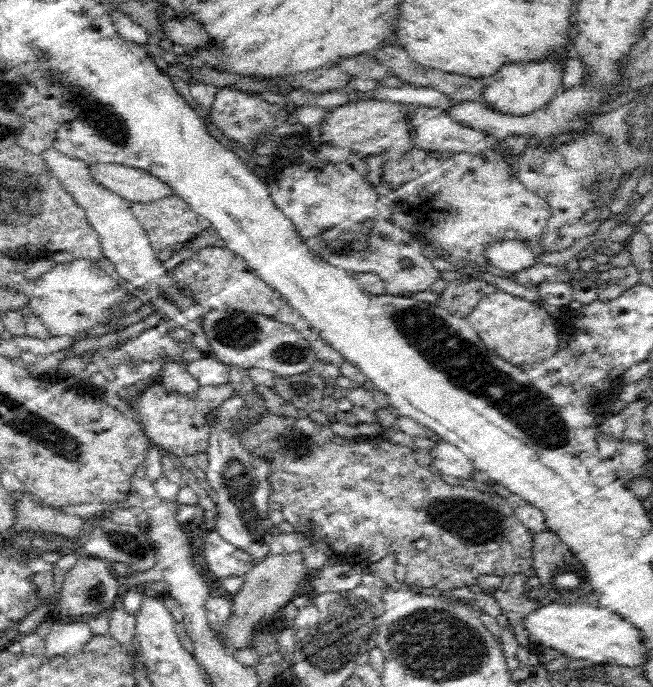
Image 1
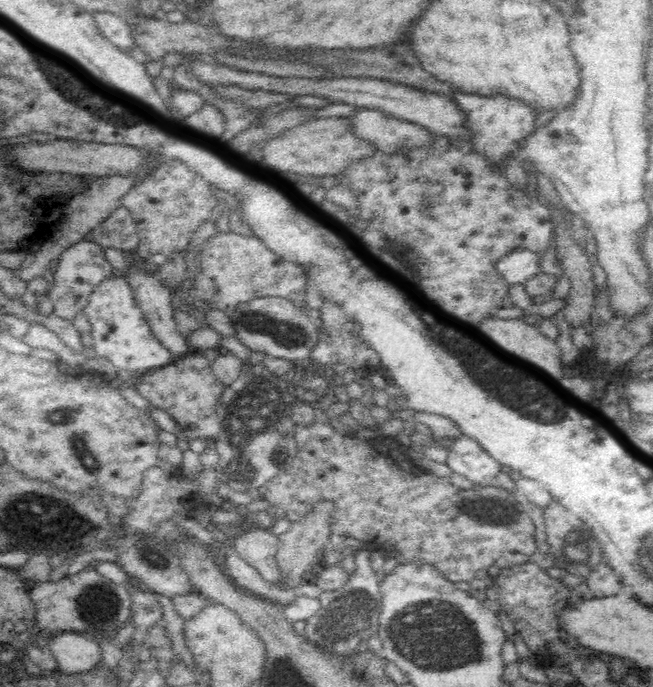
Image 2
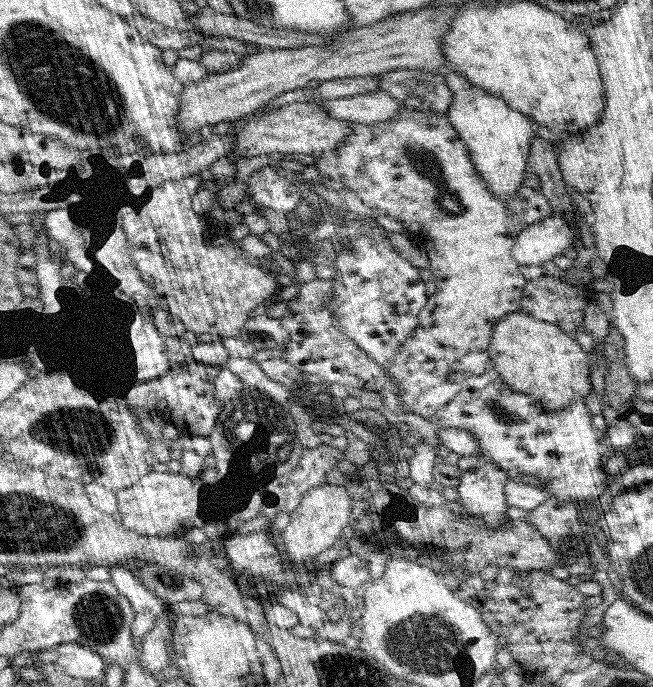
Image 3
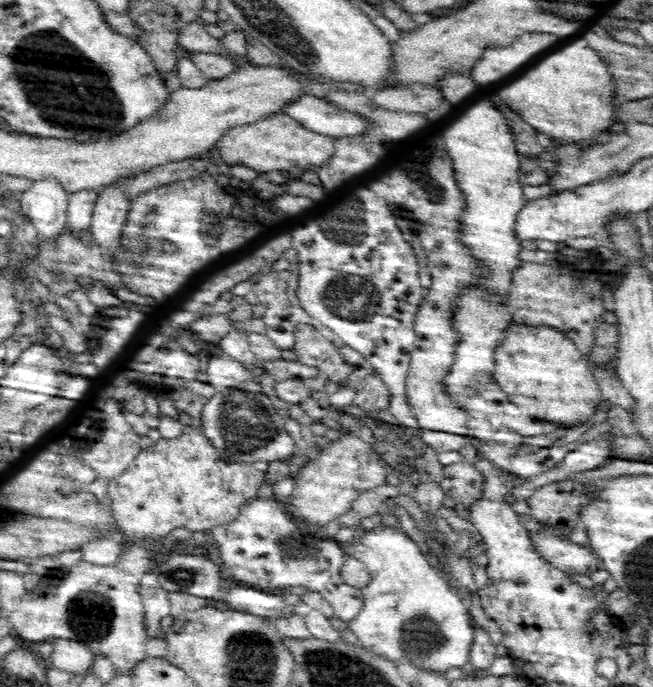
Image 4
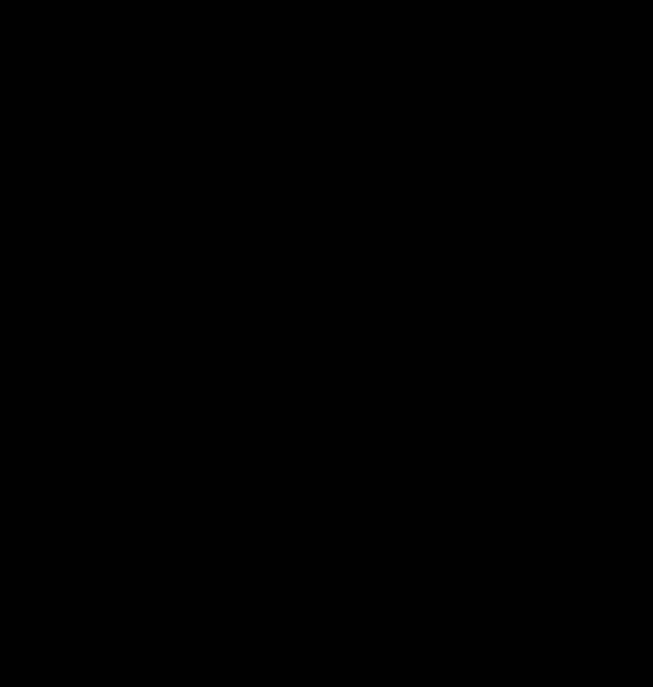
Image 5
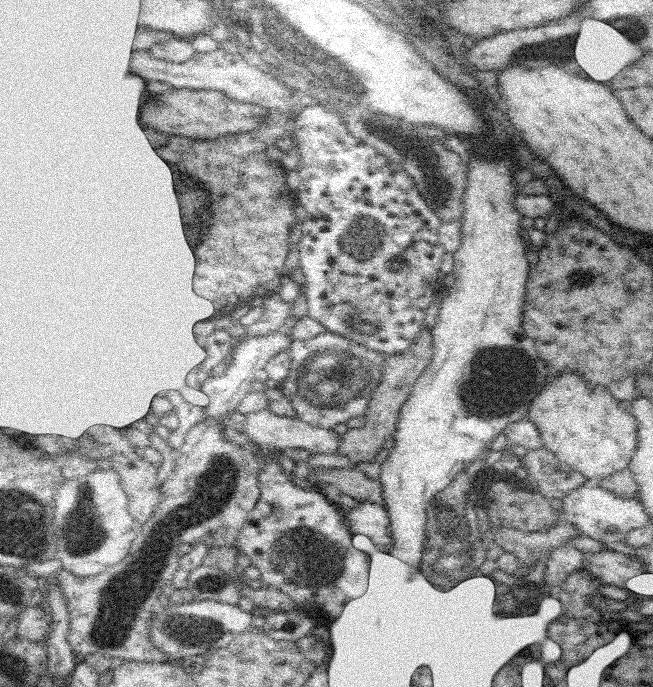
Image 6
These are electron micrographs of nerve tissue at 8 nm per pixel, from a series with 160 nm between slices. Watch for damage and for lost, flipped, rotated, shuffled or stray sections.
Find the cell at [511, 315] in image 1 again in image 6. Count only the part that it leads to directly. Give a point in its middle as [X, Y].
[582, 425]

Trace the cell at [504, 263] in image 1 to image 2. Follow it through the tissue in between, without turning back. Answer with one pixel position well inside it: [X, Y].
[518, 268]

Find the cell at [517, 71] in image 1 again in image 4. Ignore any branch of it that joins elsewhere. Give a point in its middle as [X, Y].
[476, 132]

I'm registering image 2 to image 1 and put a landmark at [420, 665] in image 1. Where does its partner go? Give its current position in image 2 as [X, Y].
[426, 656]

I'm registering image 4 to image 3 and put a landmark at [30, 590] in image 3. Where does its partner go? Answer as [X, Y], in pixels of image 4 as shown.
[17, 573]

